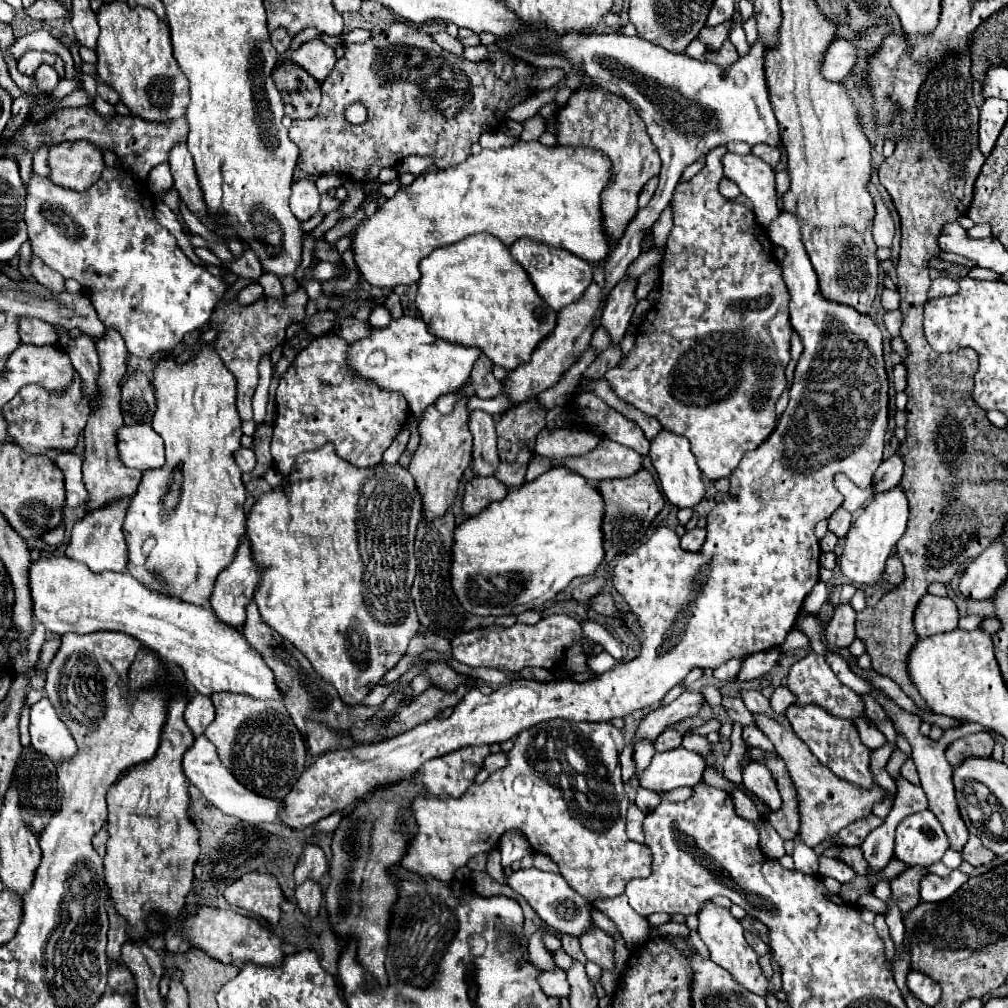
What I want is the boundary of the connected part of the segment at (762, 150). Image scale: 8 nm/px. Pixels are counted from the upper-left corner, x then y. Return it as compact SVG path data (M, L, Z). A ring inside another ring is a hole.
M758 144L752 147L752 154L759 157L759 159L763 159L765 163L769 163L771 167L775 167L777 163L779 163L779 149L775 149L775 147L771 147L765 144Z

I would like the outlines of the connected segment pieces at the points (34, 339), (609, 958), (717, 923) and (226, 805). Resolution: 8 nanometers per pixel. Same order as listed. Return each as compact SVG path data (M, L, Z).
M19 319L19 335L23 343L33 345L57 345L57 329L41 319Z
M593 929L591 933L585 933L581 939L581 951L585 953L585 957L593 963L597 963L601 969L607 971L615 971L615 959L613 959L613 949L615 949L615 941L601 929Z
M711 901L703 903L703 907L701 907L701 911L699 911L697 917L699 917L699 937L707 945L709 953L711 953L711 961L715 961L719 967L723 967L725 971L729 971L731 977L739 985L747 987L755 995L763 995L765 997L769 983L767 983L767 979L765 979L765 975L763 975L763 971L761 971L761 967L757 963L755 951L751 951L749 943L743 937L741 923L729 913L729 909L713 905Z
M199 735L195 737L195 743L187 749L187 753L183 755L183 771L185 771L185 777L205 795L205 799L215 805L217 809L221 809L223 813L227 815L233 815L237 819L243 819L247 823L277 823L279 819L279 809L281 809L281 801L275 801L275 799L267 799L267 797L259 797L257 793L249 791L247 787L243 787L219 761L217 757L217 751L213 747L213 743Z

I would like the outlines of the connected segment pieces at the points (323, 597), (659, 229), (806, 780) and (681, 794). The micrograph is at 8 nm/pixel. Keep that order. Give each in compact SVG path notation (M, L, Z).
M325 443L323 447L315 449L315 451L307 451L303 455L299 455L299 459L295 461L295 467L291 469L291 475L285 479L285 483L281 487L275 487L269 493L263 493L253 509L249 511L247 517L247 539L251 543L251 553L253 553L253 561L257 563L257 567L261 569L261 587L255 593L255 603L259 607L259 613L263 617L263 621L275 629L277 633L281 633L285 639L289 639L313 665L313 669L327 681L331 683L341 699L347 705L357 705L365 699L365 695L371 691L373 685L379 683L379 679L397 665L397 661L403 657L403 653L407 651L409 641L417 635L417 631L421 629L421 623L417 619L415 613L415 605L411 599L411 583L415 577L415 555L413 555L413 541L415 541L415 529L417 523L423 517L423 503L419 499L419 491L415 487L415 479L411 479L411 473L407 471L407 467L403 467L401 463L395 465L375 465L375 467L355 467L343 459L337 459L335 455L335 447L331 447L331 443Z
M667 207L663 213L661 213L661 217L655 221L655 225L653 225L653 245L655 247L659 247L659 249L663 249L665 247L665 239L667 239L667 235L669 235L669 231L671 231L671 209Z
M753 713L757 727L769 737L769 741L775 745L775 751L779 757L783 757L789 777L793 781L793 787L797 791L797 805L799 805L799 837L805 845L815 847L827 837L839 833L843 827L853 823L855 819L861 819L871 813L873 805L885 797L885 791L881 787L873 787L871 791L863 791L851 783L839 781L827 767L823 767L815 755L811 755L809 747L787 727L781 727L775 719L767 717L765 713Z
M683 787L683 789L675 789L675 791L669 791L669 793L663 793L661 799L663 801L671 801L671 803L677 803L677 801L685 801L691 797L691 789L689 787Z

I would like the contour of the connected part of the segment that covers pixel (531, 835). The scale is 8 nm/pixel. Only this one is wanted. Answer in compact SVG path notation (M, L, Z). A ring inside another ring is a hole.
M551 719L551 721L547 721L547 723L537 723L535 727L529 727L529 731L521 731L519 737L517 737L517 741L515 741L515 745L513 745L513 749L507 751L507 765L505 765L503 769L495 771L485 783L481 783L481 785L473 783L473 785L469 787L469 791L465 791L465 795L459 797L459 799L451 799L451 797L449 797L449 799L443 801L443 799L437 799L437 797L423 797L423 795L419 795L419 797L415 797L415 799L411 801L409 813L411 813L413 821L415 821L415 825L417 825L417 833L407 841L407 851L405 851L403 859L401 859L401 865L403 865L407 871L419 873L419 875L431 875L431 877L435 877L435 879L439 879L439 881L451 881L451 879L453 879L453 873L455 873L459 867L465 867L467 861L469 861L473 855L477 855L477 853L481 853L481 851L485 851L485 853L493 851L495 845L499 843L499 837L501 837L505 831L515 829L515 831L521 831L521 833L527 837L529 845L531 845L531 849L535 849L535 853L545 853L545 855L549 855L549 857L557 863L557 867L559 867L563 879L565 879L575 891L579 891L579 895L583 895L583 897L587 897L587 899L605 899L605 897L623 895L623 893L625 893L625 885L627 885L631 879L635 879L635 877L647 877L647 875L651 873L651 851L649 851L649 847L631 841L631 839L627 837L627 833L625 833L625 815L627 815L629 799L627 799L627 793L625 793L625 789L623 789L621 765L619 765L619 753L623 751L623 747L625 747L623 733L621 733L617 727L613 727L611 723L575 723L575 721ZM549 781L559 781L559 787L553 787Z

